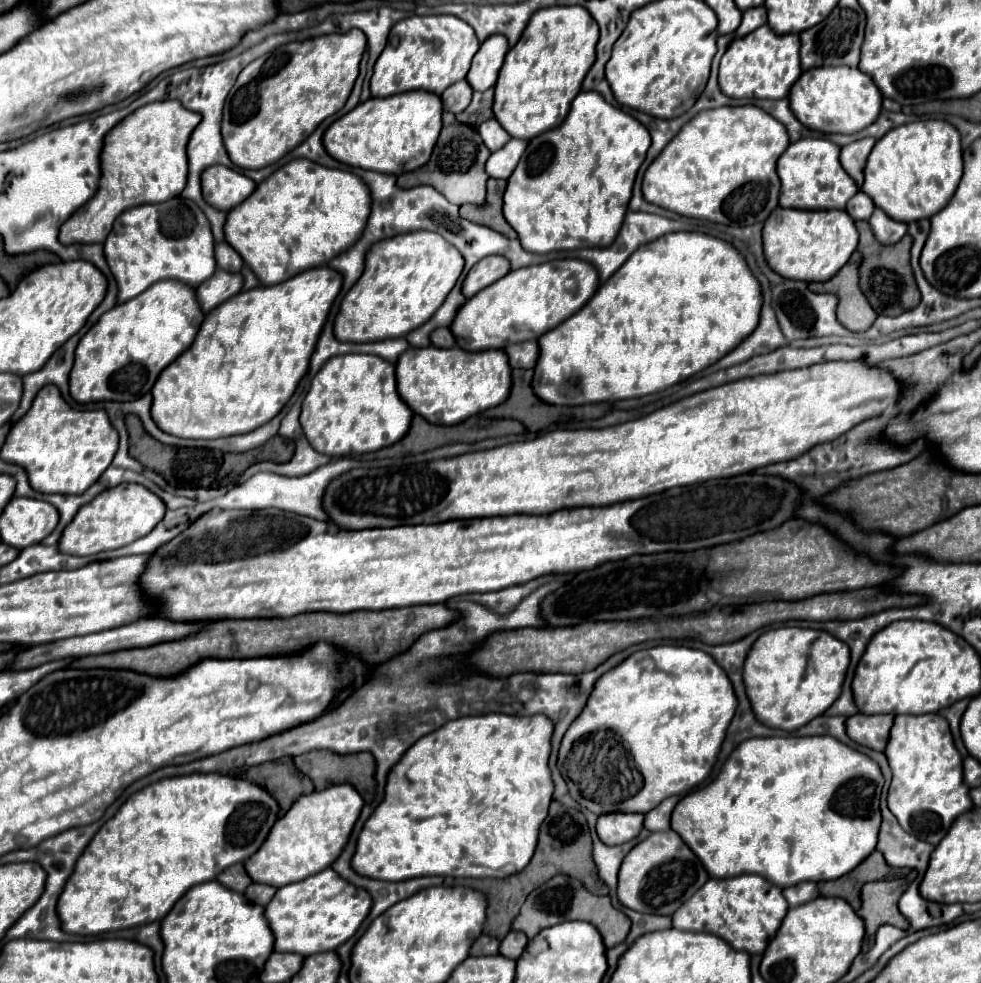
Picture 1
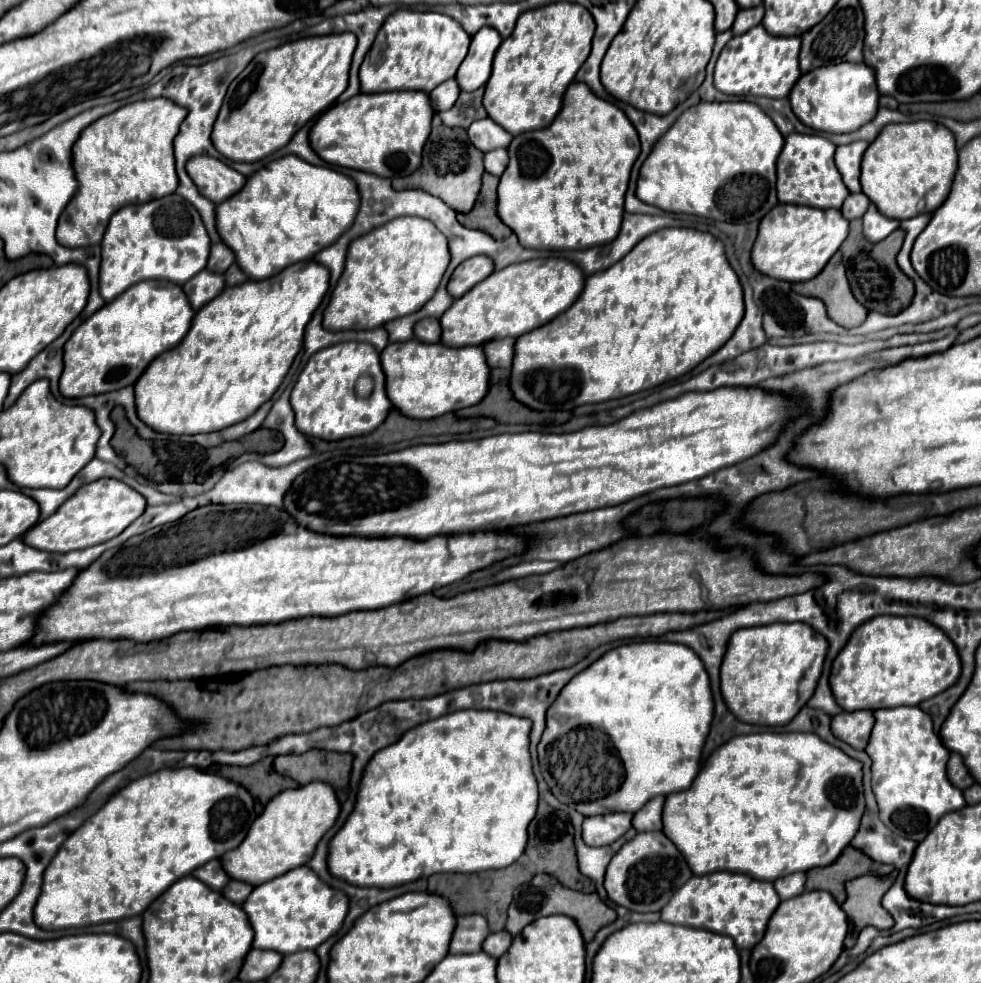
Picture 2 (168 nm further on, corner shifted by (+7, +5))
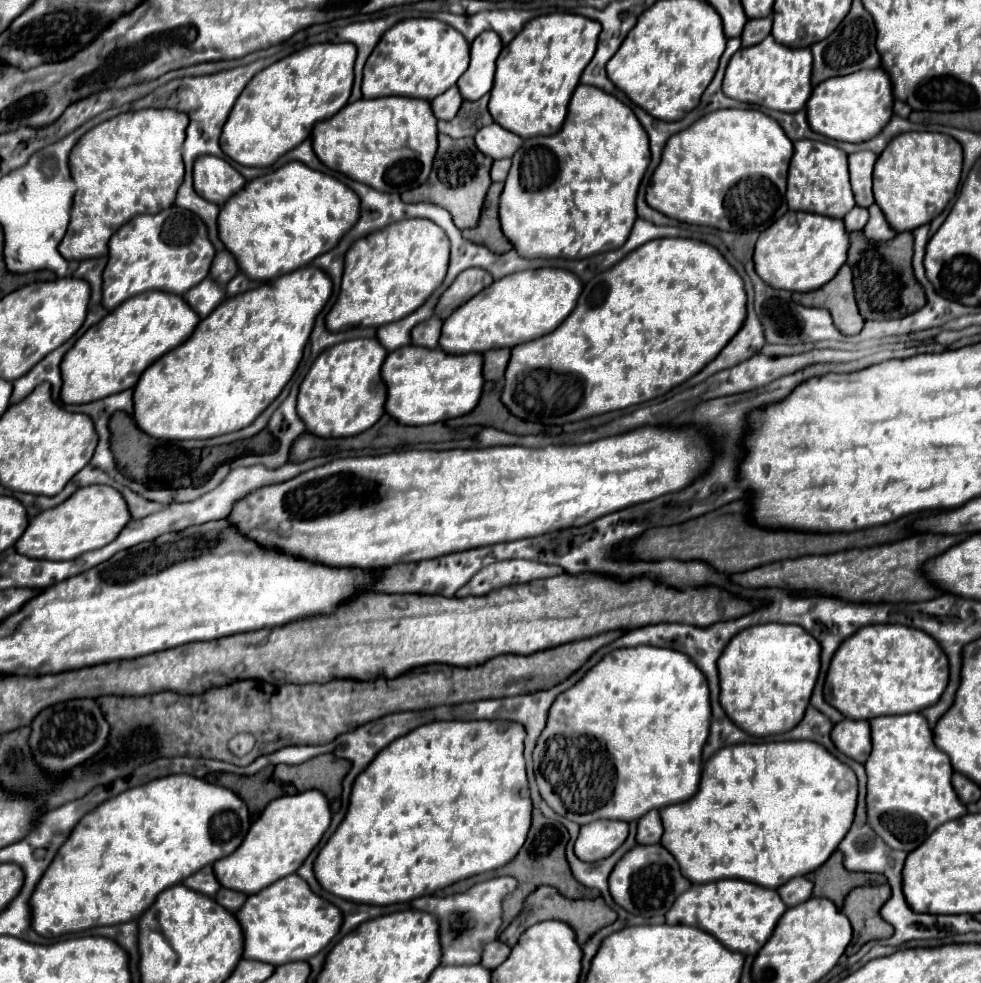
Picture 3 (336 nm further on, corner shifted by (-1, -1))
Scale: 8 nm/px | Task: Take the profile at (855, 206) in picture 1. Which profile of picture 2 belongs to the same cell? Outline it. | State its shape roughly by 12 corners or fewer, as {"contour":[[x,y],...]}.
{"contour":[[848,194],[840,212],[846,220],[862,218],[870,200],[866,194]]}

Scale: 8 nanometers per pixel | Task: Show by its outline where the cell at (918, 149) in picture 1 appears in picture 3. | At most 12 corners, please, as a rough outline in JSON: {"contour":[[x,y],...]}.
{"contour":[[906,132],[878,156],[874,198],[896,232],[956,196],[960,144]]}

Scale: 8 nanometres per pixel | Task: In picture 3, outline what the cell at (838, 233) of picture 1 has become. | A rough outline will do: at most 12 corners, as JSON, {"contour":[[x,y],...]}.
{"contour":[[786,212],[754,248],[772,288],[810,292],[846,262],[842,220]]}

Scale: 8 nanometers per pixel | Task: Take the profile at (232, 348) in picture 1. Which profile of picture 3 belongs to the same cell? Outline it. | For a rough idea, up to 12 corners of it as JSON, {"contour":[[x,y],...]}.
{"contour":[[314,266],[226,298],[134,388],[152,438],[240,430],[332,294]]}

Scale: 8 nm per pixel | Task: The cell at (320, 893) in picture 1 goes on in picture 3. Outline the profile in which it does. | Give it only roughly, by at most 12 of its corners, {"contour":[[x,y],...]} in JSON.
{"contour":[[298,874],[248,896],[236,914],[242,958],[308,960],[342,912]]}

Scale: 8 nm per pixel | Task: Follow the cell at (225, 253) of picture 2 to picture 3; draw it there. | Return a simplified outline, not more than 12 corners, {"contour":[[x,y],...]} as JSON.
{"contour":[[216,254],[208,276],[226,286],[236,272],[232,254]]}

